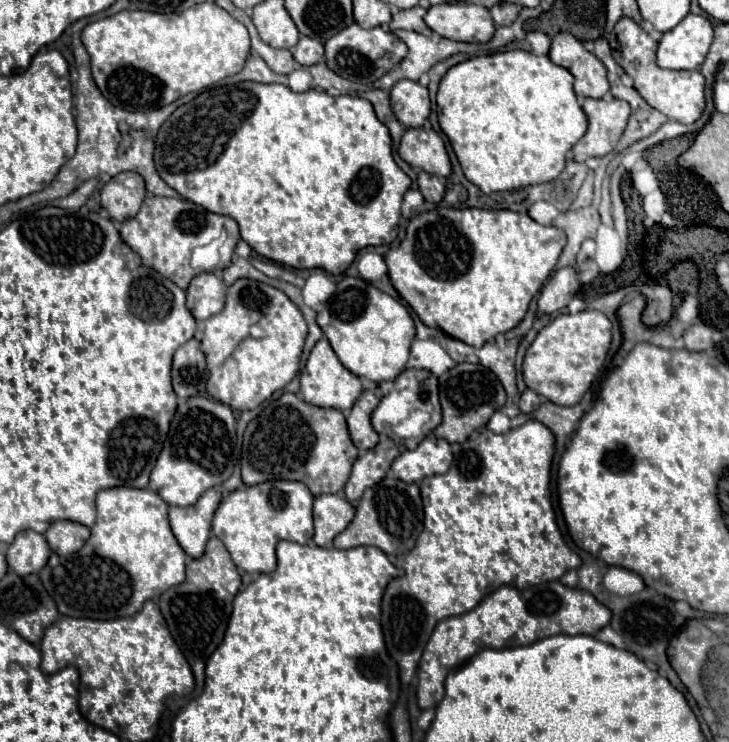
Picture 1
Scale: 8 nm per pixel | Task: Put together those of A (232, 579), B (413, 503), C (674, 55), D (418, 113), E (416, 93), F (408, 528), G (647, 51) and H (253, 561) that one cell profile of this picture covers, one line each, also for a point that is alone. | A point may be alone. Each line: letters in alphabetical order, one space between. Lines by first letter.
A
B F
C
D E
G
H

